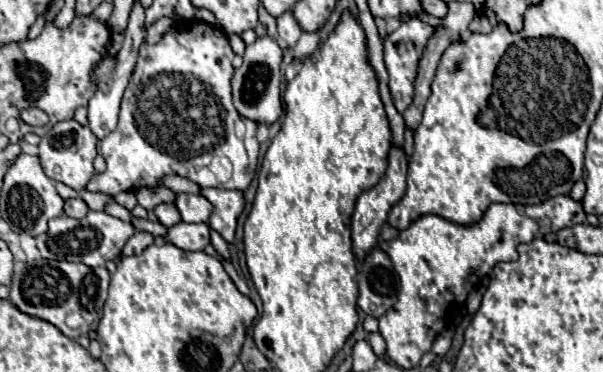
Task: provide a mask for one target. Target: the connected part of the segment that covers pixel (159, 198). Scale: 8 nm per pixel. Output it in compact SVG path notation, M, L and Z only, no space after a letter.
M160 183L156 187L140 187L140 191L136 191L136 197L146 211L152 211L160 203L174 203L176 193Z

